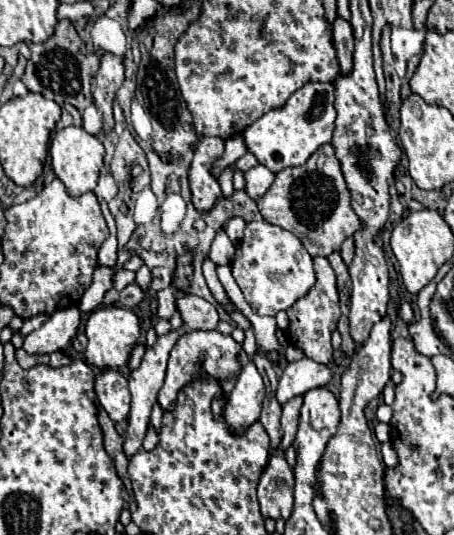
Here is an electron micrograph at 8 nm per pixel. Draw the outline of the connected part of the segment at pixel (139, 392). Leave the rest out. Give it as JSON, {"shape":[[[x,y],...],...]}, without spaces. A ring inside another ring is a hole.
{"shape":[[[181,326],[181,328],[177,328],[177,330],[169,330],[169,332],[163,334],[163,336],[157,336],[155,344],[153,344],[153,346],[147,346],[141,366],[139,366],[135,372],[131,372],[131,376],[129,376],[131,412],[129,412],[127,432],[125,432],[125,442],[123,442],[123,452],[125,452],[127,458],[131,458],[137,450],[141,450],[141,444],[143,444],[143,438],[145,438],[145,432],[147,432],[147,426],[149,426],[151,406],[157,402],[157,392],[159,392],[161,386],[163,386],[163,378],[165,378],[165,370],[167,370],[169,352],[173,350],[175,342],[177,342],[185,332],[187,332],[187,328]]]}

